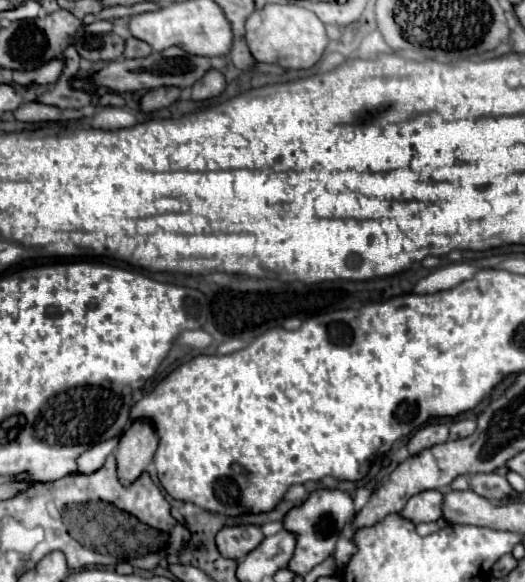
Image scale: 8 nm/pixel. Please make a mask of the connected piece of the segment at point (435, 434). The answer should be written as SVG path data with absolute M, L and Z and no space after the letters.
M430 423L426 427L422 427L408 443L408 451L412 455L420 453L422 449L428 449L436 443L444 443L448 439L448 425L446 423Z

